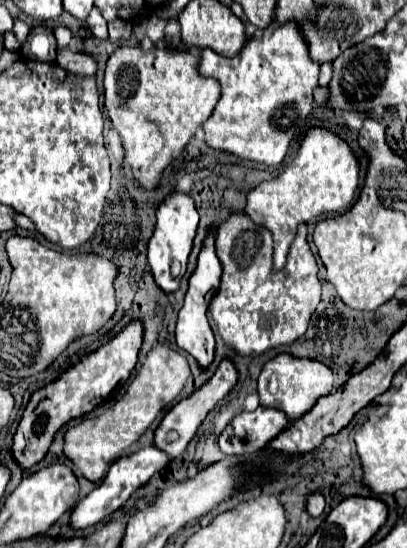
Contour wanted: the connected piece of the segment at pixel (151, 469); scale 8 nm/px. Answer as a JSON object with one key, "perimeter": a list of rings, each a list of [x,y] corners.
{"perimeter":[[[148,446],[148,448],[142,448],[126,458],[120,458],[112,464],[112,468],[108,470],[106,478],[86,496],[82,498],[76,508],[72,510],[72,516],[70,516],[70,526],[74,530],[86,530],[90,526],[96,526],[98,522],[106,520],[110,514],[114,514],[116,510],[124,508],[128,498],[144,484],[148,484],[148,480],[154,476],[154,472],[162,470],[164,466],[168,464],[168,456],[164,456],[164,452],[160,452],[156,446]]]}

